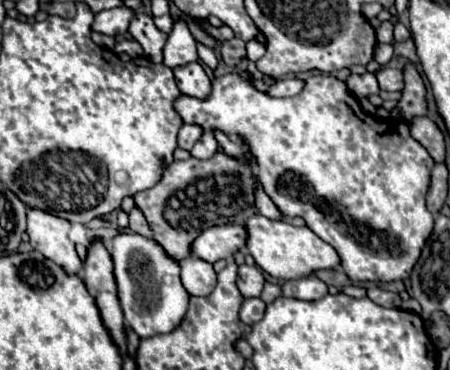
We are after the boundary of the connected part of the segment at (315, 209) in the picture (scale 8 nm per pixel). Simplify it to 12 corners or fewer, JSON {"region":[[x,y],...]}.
{"region":[[312,75],[182,95],[240,133],[286,217],[352,281],[406,281],[432,233],[434,159],[406,121]]}

